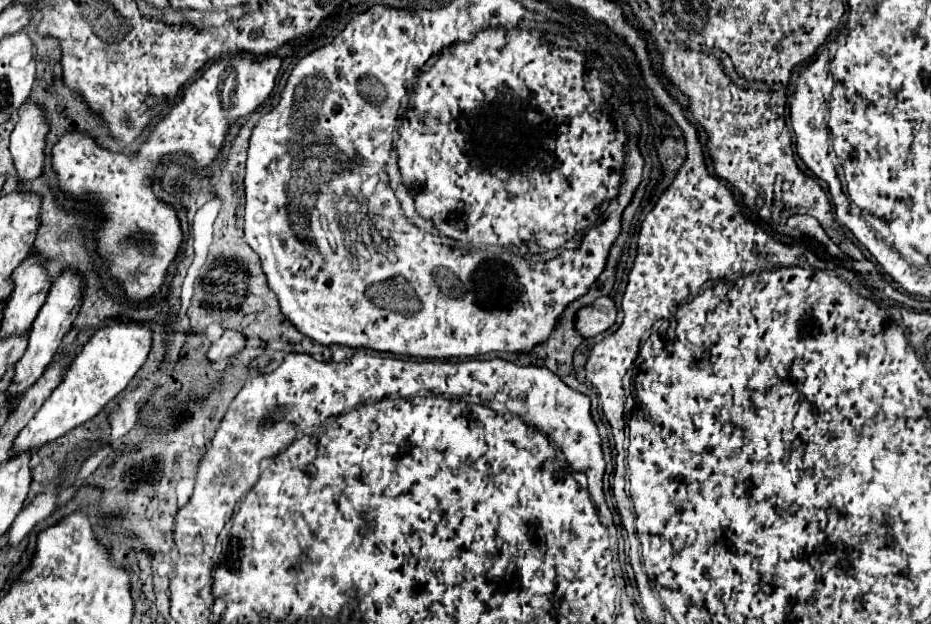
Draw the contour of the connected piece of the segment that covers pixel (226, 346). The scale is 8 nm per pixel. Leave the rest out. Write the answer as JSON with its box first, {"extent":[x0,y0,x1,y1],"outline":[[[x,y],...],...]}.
{"extent":[207,330,245,362],"outline":[[[225,330],[225,334],[209,348],[207,358],[211,362],[227,362],[243,350],[245,350],[245,336],[241,336],[241,332]]]}

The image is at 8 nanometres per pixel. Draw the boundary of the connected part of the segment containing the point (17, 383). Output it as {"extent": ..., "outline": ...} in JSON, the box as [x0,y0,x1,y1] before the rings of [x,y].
{"extent":[7,272,83,400],"outline":[[[63,272],[51,286],[49,294],[47,294],[47,300],[43,304],[43,308],[39,310],[39,316],[35,318],[31,330],[29,330],[29,344],[27,344],[27,350],[23,354],[23,358],[15,364],[15,376],[13,376],[13,382],[7,390],[9,398],[15,400],[19,396],[23,396],[23,392],[33,386],[37,382],[37,378],[45,372],[45,368],[51,364],[53,360],[53,354],[55,350],[59,348],[63,336],[71,330],[71,324],[79,312],[79,306],[81,306],[81,286],[83,284],[83,278],[79,274],[73,274],[73,272]]]}

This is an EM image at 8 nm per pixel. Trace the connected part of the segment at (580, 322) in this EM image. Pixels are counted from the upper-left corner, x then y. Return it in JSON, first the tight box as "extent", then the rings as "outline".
{"extent":[577,296,617,338],"outline":[[[609,296],[597,298],[593,304],[579,308],[577,312],[577,332],[583,338],[593,338],[605,330],[609,330],[615,324],[617,308]]]}

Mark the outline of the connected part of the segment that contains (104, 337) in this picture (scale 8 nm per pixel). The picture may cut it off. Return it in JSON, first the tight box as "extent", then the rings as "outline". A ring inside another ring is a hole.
{"extent":[11,324,151,458],"outline":[[[111,324],[97,330],[95,336],[83,346],[83,350],[69,364],[61,384],[45,400],[35,418],[19,432],[19,436],[13,442],[11,458],[19,456],[21,452],[37,452],[47,442],[53,442],[55,438],[67,434],[71,428],[97,416],[113,398],[117,398],[127,388],[137,370],[145,364],[149,348],[151,348],[151,330],[147,326]]]}

